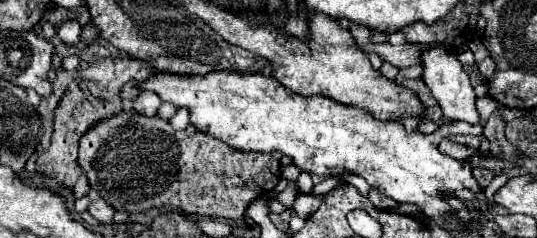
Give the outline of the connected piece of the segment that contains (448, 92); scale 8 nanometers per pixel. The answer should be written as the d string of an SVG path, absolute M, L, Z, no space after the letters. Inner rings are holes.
M436 46L436 48L426 48L422 50L422 80L424 84L430 88L432 96L438 100L444 118L450 120L464 120L470 124L478 124L478 112L476 112L476 98L474 98L474 88L468 80L468 74L464 70L464 66L458 60L458 52L448 50L444 46Z

